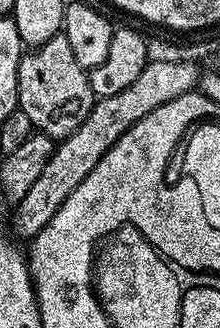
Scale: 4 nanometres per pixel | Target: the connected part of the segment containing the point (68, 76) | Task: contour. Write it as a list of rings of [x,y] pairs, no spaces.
[[[64,32],[56,34],[47,44],[34,46],[22,53],[17,73],[17,104],[31,120],[33,130],[60,140],[71,136],[91,112],[95,95],[89,75],[75,60],[71,44],[67,44]]]

